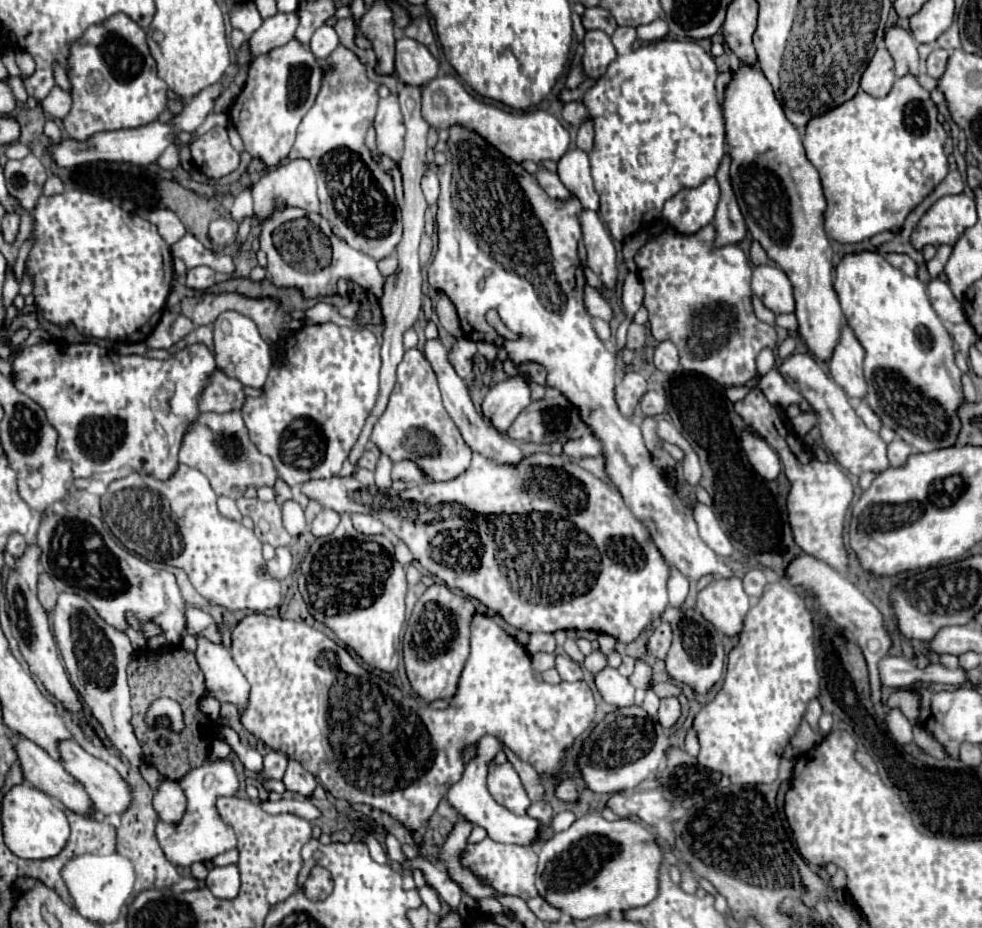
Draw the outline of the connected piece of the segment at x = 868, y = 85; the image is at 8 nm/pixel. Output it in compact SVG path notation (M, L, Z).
M881 46L877 48L875 56L871 58L867 70L861 76L861 88L875 98L883 98L889 94L893 82L895 82L893 58L889 56L887 48Z

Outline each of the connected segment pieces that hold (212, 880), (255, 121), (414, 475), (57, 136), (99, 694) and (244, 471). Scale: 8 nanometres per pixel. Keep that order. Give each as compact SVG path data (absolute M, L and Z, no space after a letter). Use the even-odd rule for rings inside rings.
M235 864L221 866L221 868L211 868L209 876L205 878L207 888L213 892L217 898L235 898L239 894L239 870Z
M297 38L253 60L249 78L233 104L233 118L237 118L233 124L245 144L245 150L253 158L261 160L267 168L275 168L283 158L287 158L295 142L297 126L317 98L321 78L323 70L319 68L317 58L309 46L297 42Z
M403 460L403 462L395 462L393 464L393 470L391 470L391 478L393 480L403 480L403 482L421 482L425 480L425 476L421 474L421 470L409 462L409 460Z
M49 120L49 122L45 124L45 136L47 136L53 144L57 144L57 142L63 142L63 140L65 140L63 130L61 130L53 120Z
M67 592L59 594L57 606L53 610L53 632L61 656L65 660L69 680L77 690L79 698L83 700L83 704L91 710L93 718L103 726L113 746L129 762L141 762L143 750L139 740L135 738L135 730L131 724L133 710L131 710L131 694L125 672L133 654L133 646L127 634L105 624L97 616L97 612L89 606L89 602L85 602L85 598Z
M241 412L201 414L199 420L189 426L189 432L179 452L179 462L203 472L209 478L211 488L217 496L229 496L233 500L241 498L249 486L273 486L277 480L271 458L261 454L257 446L249 440Z

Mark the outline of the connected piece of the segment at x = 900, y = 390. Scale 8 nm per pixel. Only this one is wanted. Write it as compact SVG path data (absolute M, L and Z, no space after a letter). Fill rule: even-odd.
M861 252L845 256L835 270L835 292L841 294L843 314L853 328L857 340L865 348L865 402L901 440L915 446L919 452L955 446L961 432L959 408L963 406L963 372L955 364L953 338L943 320L935 314L927 296L927 284L917 276L905 276L893 268L879 252Z

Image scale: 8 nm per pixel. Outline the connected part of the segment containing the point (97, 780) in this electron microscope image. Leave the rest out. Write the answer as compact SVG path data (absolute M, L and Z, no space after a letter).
M71 740L61 742L61 764L65 766L65 770L73 778L77 778L85 786L85 790L87 790L89 798L93 800L97 812L101 812L105 816L109 816L109 814L123 814L131 806L131 802L135 798L133 786L113 766L109 766L107 762L91 756L77 742L71 742Z

